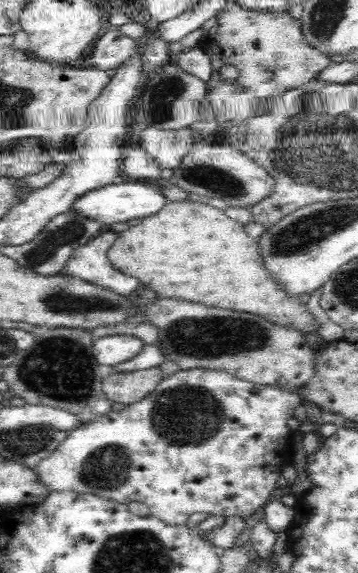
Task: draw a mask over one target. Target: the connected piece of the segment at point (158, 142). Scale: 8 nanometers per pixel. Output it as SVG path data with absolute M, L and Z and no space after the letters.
M153 125L138 135L139 147L150 154L162 168L172 168L188 153L195 132L189 128L162 130Z

